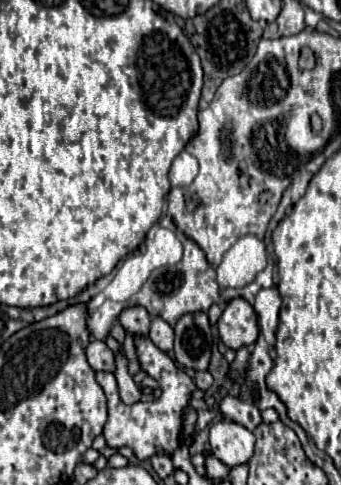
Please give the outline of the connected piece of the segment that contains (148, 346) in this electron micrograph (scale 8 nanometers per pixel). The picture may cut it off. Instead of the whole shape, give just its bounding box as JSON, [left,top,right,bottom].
[96,335,198,461]

